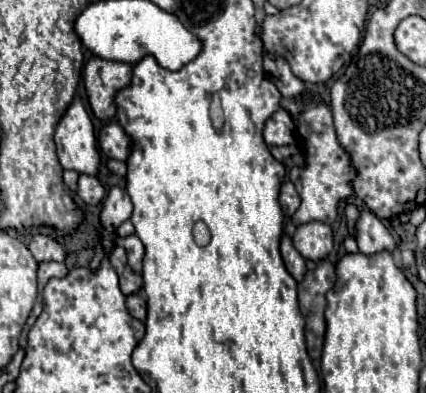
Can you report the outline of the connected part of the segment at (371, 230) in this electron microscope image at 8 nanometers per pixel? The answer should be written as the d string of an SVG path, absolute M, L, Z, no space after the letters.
M361 211L355 239L363 255L375 255L377 251L393 253L397 249L397 243L391 237L389 229L371 211Z

